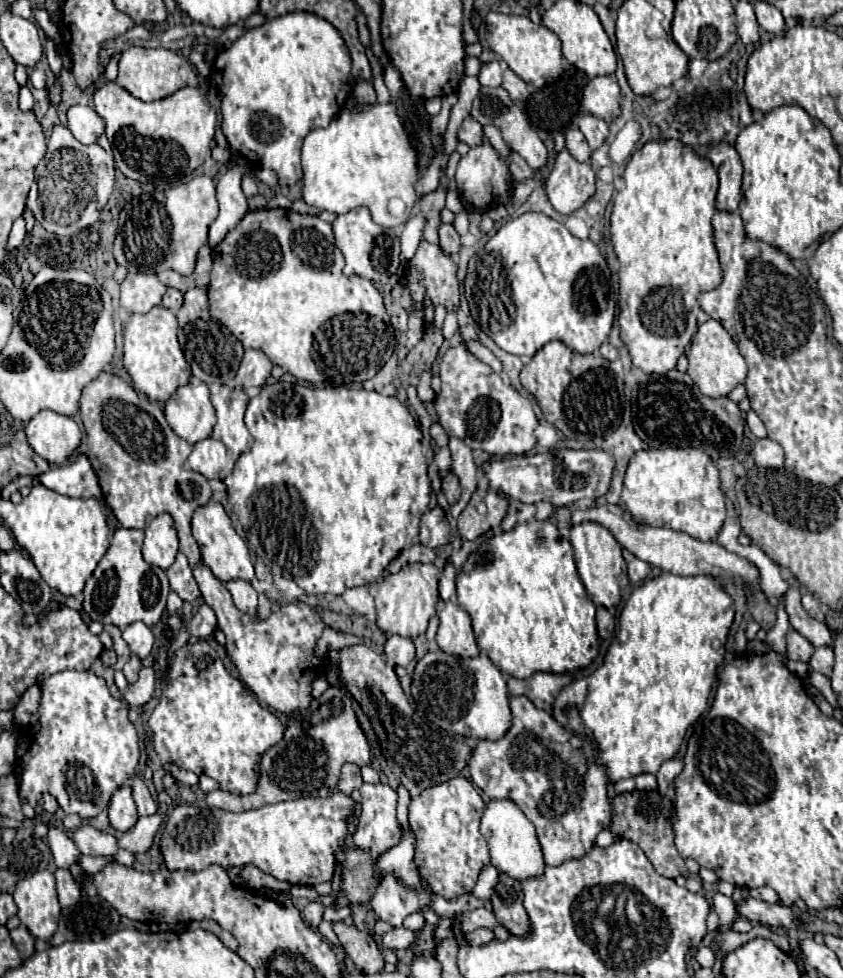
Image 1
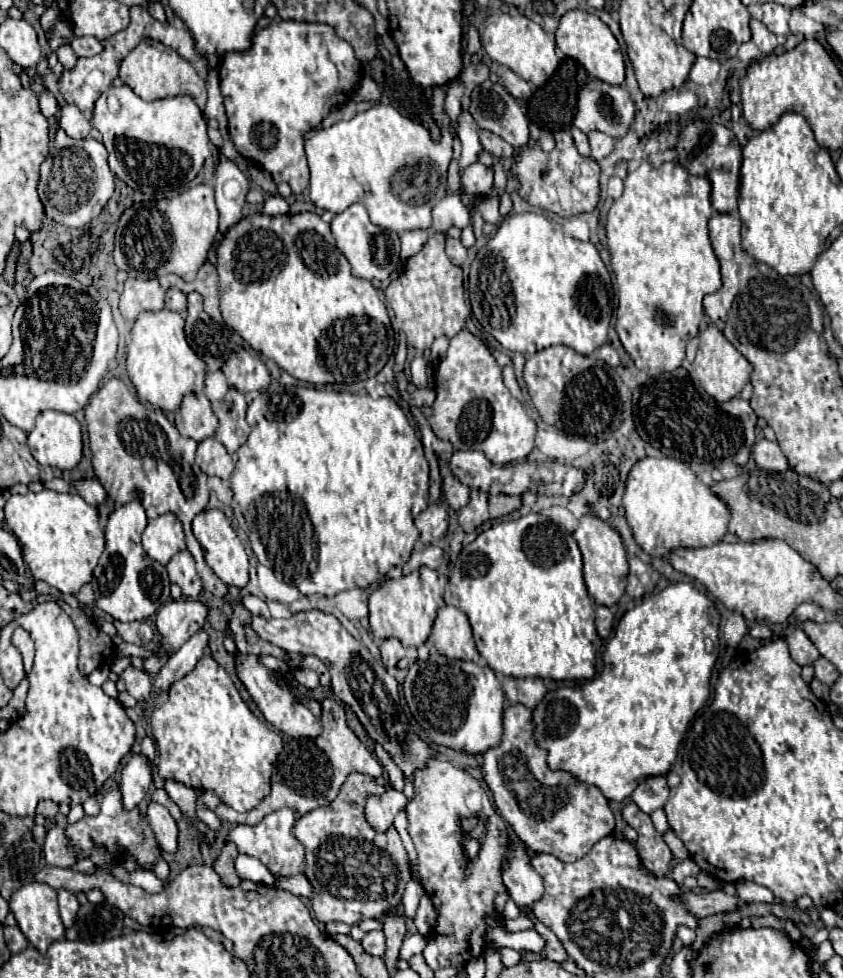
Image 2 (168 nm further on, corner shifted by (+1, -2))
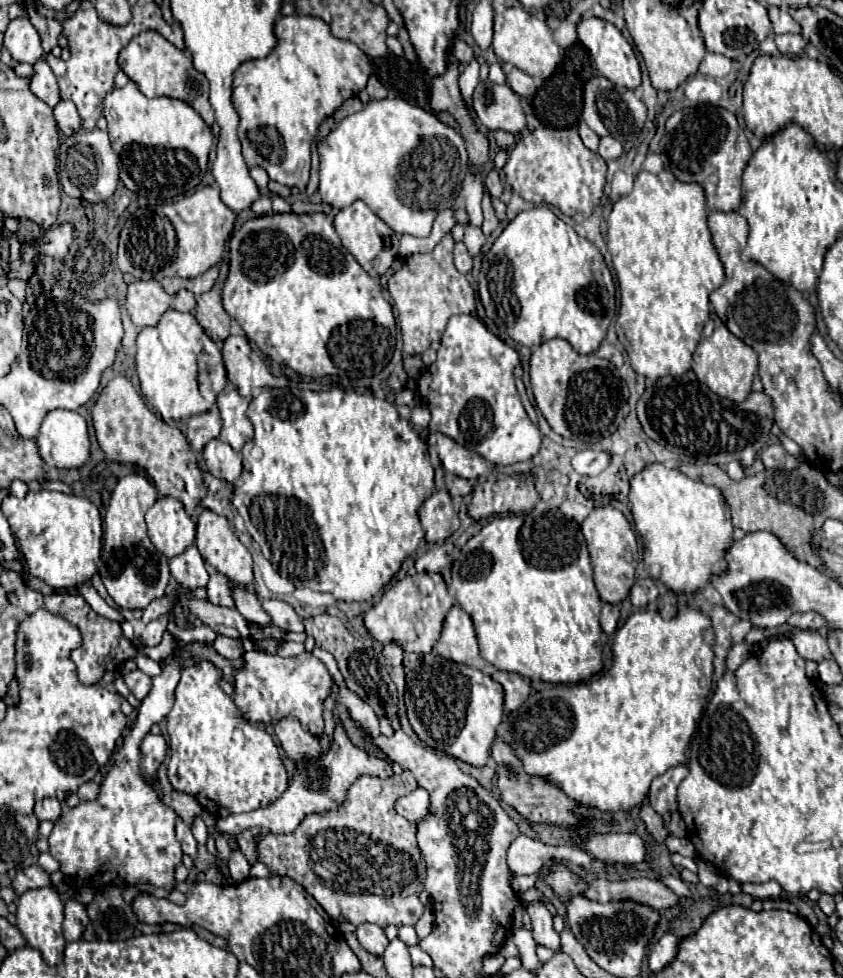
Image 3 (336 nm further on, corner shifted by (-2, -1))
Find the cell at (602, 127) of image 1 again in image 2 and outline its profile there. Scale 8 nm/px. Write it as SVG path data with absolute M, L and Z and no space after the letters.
M597 130L589 132L587 136L589 136L589 144L591 144L591 156L595 160L601 160L607 154L611 154L613 144L615 144L615 140L611 136L605 136L603 132L597 132Z

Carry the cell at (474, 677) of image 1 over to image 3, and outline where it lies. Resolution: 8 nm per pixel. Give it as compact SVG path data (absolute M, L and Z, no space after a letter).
M424 655L422 667L418 671L410 671L406 675L406 711L408 711L408 721L414 729L414 733L430 745L432 749L446 753L450 757L456 757L458 761L470 763L474 767L484 767L488 761L490 747L496 737L496 729L502 721L504 715L504 689L490 677L484 675L482 671L468 667L468 665L458 665L454 661L448 661L440 655Z

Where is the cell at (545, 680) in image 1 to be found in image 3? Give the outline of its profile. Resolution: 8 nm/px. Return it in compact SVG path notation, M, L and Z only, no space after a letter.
M494 671L492 679L502 685L504 689L504 709L514 711L518 709L530 693L530 681L518 673L506 673L506 671Z

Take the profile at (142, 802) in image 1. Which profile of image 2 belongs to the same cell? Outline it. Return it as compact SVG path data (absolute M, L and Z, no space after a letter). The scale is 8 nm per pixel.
M149 802L145 810L145 818L149 820L149 828L153 828L153 834L157 838L157 844L165 852L177 850L177 824L169 810L157 802Z

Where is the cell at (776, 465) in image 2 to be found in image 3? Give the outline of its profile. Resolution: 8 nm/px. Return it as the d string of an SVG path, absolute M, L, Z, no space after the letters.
M770 445L766 449L762 449L760 453L760 459L764 463L766 469L796 469L798 467L798 461L784 451L782 445Z

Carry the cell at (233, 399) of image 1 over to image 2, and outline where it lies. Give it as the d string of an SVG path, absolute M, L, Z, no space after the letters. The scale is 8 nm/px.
M229 388L223 400L213 402L213 412L219 418L219 428L215 438L227 448L227 452L237 452L249 438L249 424L245 422L245 396L235 388Z

